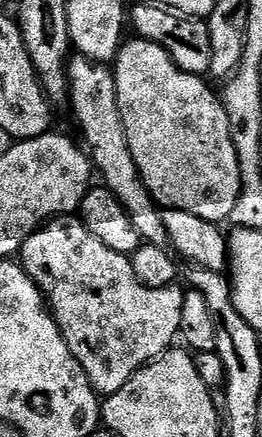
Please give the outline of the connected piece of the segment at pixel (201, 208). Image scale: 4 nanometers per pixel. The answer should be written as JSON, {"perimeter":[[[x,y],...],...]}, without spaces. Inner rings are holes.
{"perimeter":[[[138,36],[125,40],[120,46],[114,62],[114,76],[118,111],[130,143],[130,155],[134,155],[140,178],[152,200],[164,209],[186,211],[198,215],[198,219],[227,222],[240,198],[240,168],[234,139],[230,139],[230,119],[217,90],[215,93],[203,76],[179,69],[158,43]]]}

